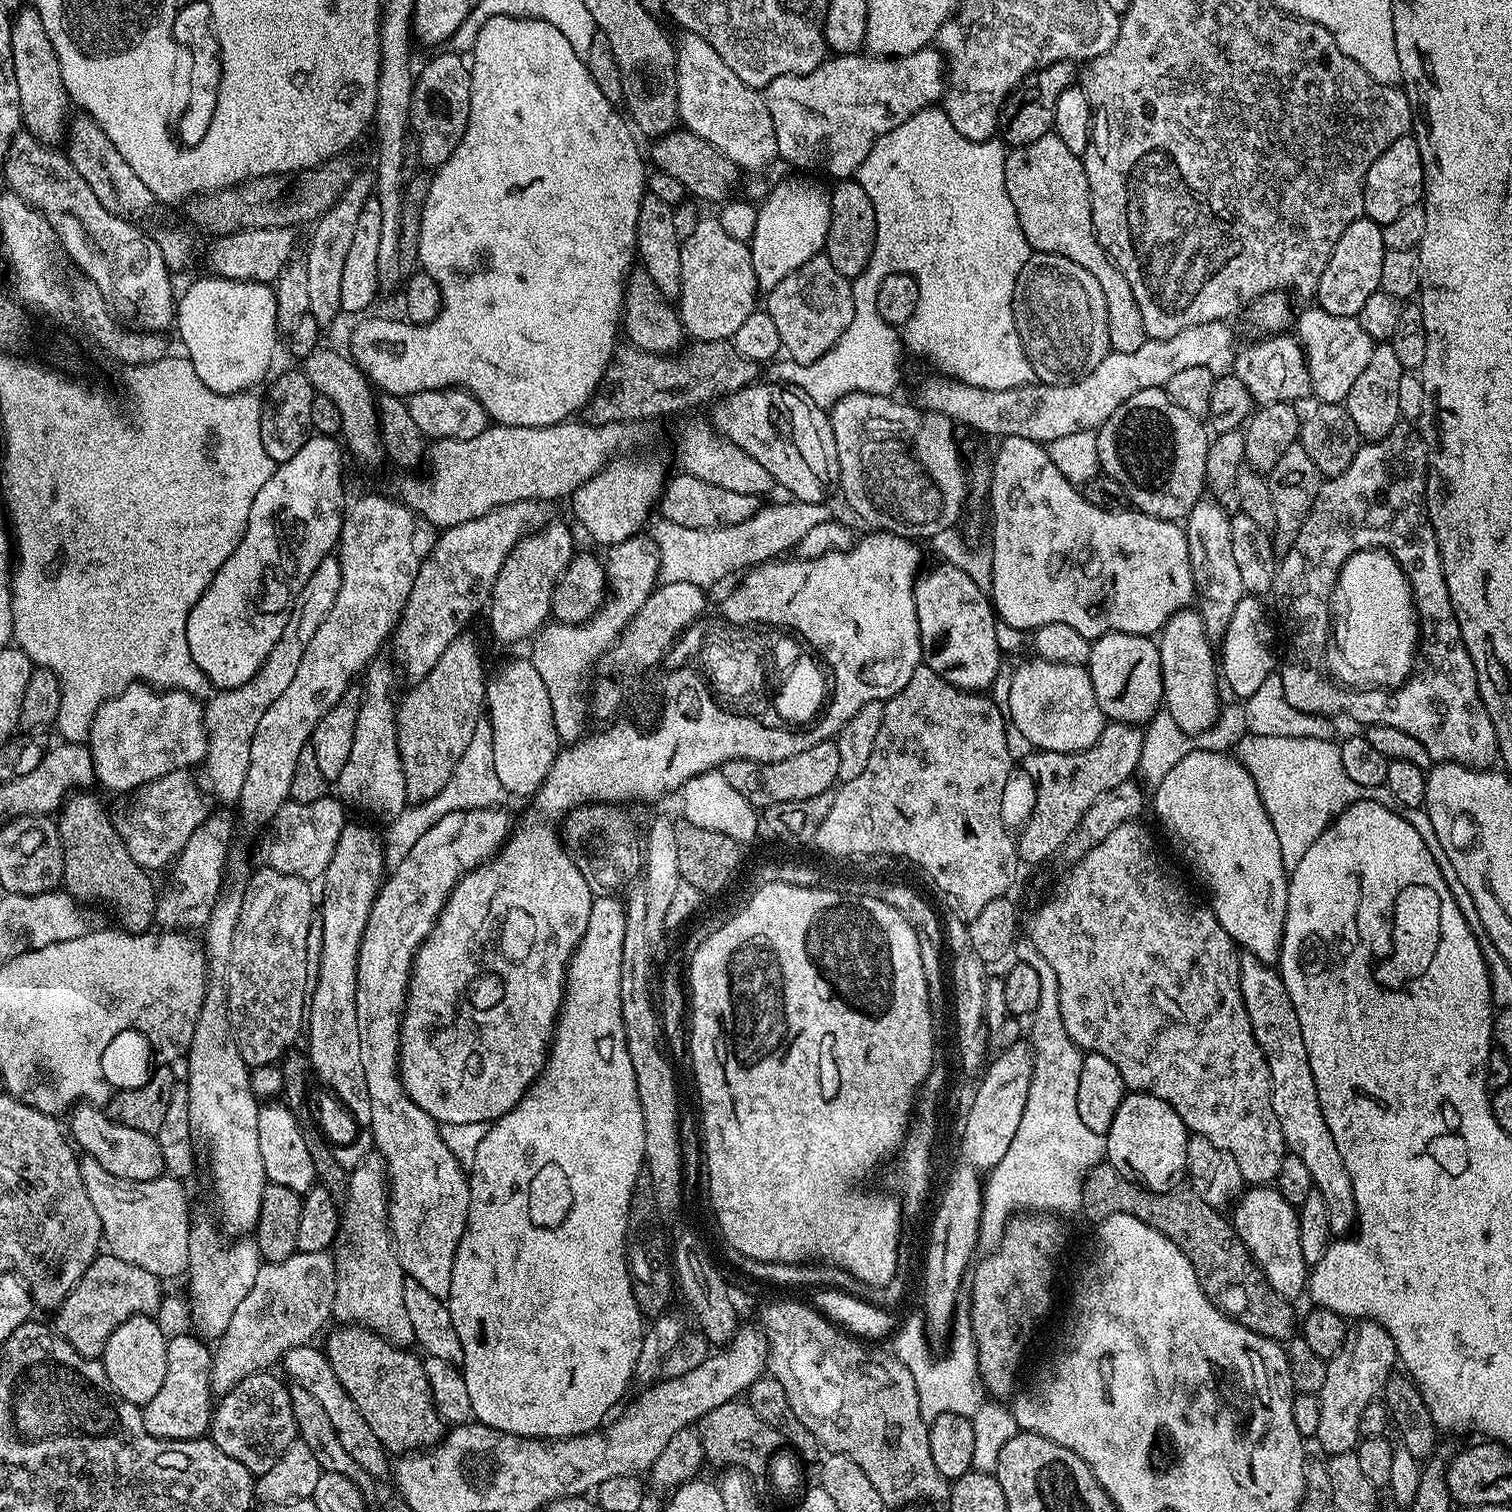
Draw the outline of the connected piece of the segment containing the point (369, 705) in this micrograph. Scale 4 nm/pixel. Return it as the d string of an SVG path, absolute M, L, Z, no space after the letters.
M382 656L376 657L365 669L366 686L362 692L358 722L355 723L354 745L336 787L343 801L376 814L382 818L381 821L387 822L407 807L408 796L397 746L396 700L394 696L392 698L394 670L384 659Z

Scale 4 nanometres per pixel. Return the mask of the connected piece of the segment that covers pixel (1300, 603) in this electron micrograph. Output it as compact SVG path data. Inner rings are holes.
M1408 422L1396 424L1394 430L1386 434L1386 438L1361 443L1358 454L1354 454L1354 462L1350 462L1350 466L1346 466L1342 474L1327 477L1321 483L1314 498L1314 506L1310 506L1310 514L1306 522L1302 522L1302 530L1294 546L1290 546L1287 554L1279 557L1276 577L1272 583L1270 599L1276 603L1280 624L1288 635L1288 649L1282 652L1278 675L1286 694L1286 702L1290 702L1294 710L1325 718L1349 716L1359 726L1395 726L1397 730L1418 738L1418 742L1426 746L1426 754L1430 754L1433 762L1488 770L1495 765L1492 763L1497 763L1500 747L1494 734L1494 722L1490 722L1490 714L1480 697L1474 662L1466 650L1466 642L1462 638L1454 606L1450 602L1450 590L1446 586L1438 542L1432 523L1428 521L1427 491L1428 451L1419 427ZM1366 548L1379 548L1389 552L1400 563L1400 568L1408 576L1412 602L1416 606L1416 665L1413 666L1408 681L1393 692L1383 692L1380 686L1369 686L1363 690L1341 686L1331 675L1326 674L1321 665L1320 669L1312 661L1312 648L1323 649L1330 640L1330 601L1338 574L1355 552L1363 552Z

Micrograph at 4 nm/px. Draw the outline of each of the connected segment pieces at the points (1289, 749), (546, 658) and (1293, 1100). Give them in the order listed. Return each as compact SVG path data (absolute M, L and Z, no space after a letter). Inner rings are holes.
M1252 730L1238 742L1234 755L1250 778L1254 778L1254 786L1258 786L1270 826L1274 826L1274 834L1278 834L1284 870L1289 874L1302 862L1306 850L1314 846L1318 834L1330 827L1351 804L1359 800L1392 804L1387 788L1358 786L1358 782L1347 776L1342 767L1340 745L1332 738L1274 738Z
M637 534L628 540L623 540L621 544L611 545L607 549L606 556L606 584L611 591L607 593L604 604L594 613L591 620L584 624L561 624L559 622L549 622L536 633L531 641L532 653L530 659L538 670L539 676L546 684L549 691L550 705L553 710L553 722L557 728L557 734L561 741L575 742L585 735L584 723L590 720L589 701L586 699L586 686L584 690L584 675L588 672L588 667L596 659L603 657L613 644L620 638L622 631L636 614L642 610L643 603L650 598L655 591L660 580L660 555L656 549L656 543L647 535Z
M1247 954L1240 958L1240 989L1252 1033L1268 1059L1274 1114L1278 1114L1287 1151L1306 1162L1315 1191L1320 1192L1322 1202L1326 1202L1333 1237L1347 1237L1356 1227L1354 1186L1350 1182L1350 1174L1346 1174L1342 1154L1338 1154L1338 1146L1334 1146L1334 1134L1330 1134L1330 1126L1326 1126L1326 1118L1322 1118L1306 1042L1302 1042L1302 1026L1298 1026L1298 1014L1294 1014L1294 1002L1290 1002L1290 994L1286 994L1279 971Z

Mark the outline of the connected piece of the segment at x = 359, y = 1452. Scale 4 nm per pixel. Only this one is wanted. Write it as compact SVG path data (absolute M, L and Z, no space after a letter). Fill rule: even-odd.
M303 1344L297 1348L291 1348L282 1358L284 1364L283 1375L287 1377L292 1384L302 1386L306 1394L311 1394L314 1399L322 1405L322 1411L330 1418L331 1424L334 1425L334 1431L338 1434L339 1440L342 1441L342 1447L362 1470L366 1470L373 1478L389 1475L390 1459L389 1453L378 1442L374 1430L370 1430L370 1422L362 1418L356 1403L346 1394L342 1382L338 1382L338 1374L334 1374L334 1366L330 1366L327 1351L316 1349L312 1344Z

